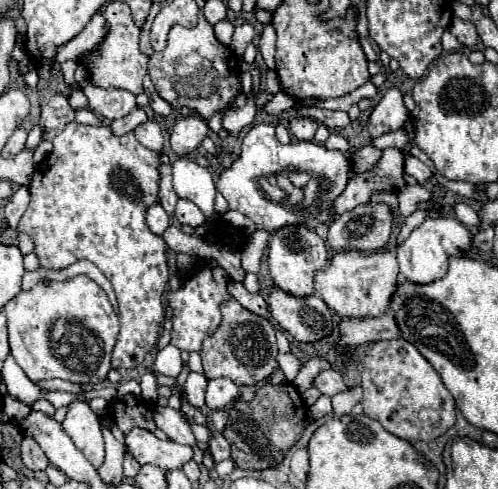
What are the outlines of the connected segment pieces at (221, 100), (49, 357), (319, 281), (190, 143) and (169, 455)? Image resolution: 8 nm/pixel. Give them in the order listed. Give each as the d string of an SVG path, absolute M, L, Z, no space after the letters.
M154 3L150 9L150 15L142 27L140 33L140 51L148 53L148 75L152 83L156 85L158 95L168 101L174 109L188 107L196 111L200 117L208 119L210 115L228 109L228 105L238 97L240 93L240 77L238 77L238 57L222 45L216 35L212 25L202 17L200 13L200 23L190 29L188 39L168 39L168 45L164 51L154 51L150 41L148 41L148 31L150 25L160 11L160 3Z
M76 275L66 281L40 281L30 291L20 291L12 301L8 301L8 305L4 305L4 313L8 317L10 353L30 381L64 379L82 387L96 387L106 379L118 337L118 317L106 291L88 275Z
M338 251L324 269L314 273L314 293L340 317L378 317L388 309L390 297L396 291L396 279L398 261L392 251Z
M184 117L180 119L174 127L172 127L172 133L170 133L170 147L174 149L174 153L178 153L180 157L184 155L190 155L194 153L202 139L206 137L208 133L208 125L206 121L202 121L200 117Z
M132 429L124 435L124 453L132 455L140 465L158 465L160 469L180 469L192 459L192 447L174 443L170 439L160 441L146 429Z

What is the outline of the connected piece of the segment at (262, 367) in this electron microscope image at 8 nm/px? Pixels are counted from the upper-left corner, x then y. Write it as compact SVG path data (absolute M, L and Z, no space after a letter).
M236 299L222 301L222 323L214 333L210 333L202 343L202 365L206 379L228 377L236 385L256 385L266 379L276 369L276 337L274 327L266 317L260 317L248 309L244 309Z

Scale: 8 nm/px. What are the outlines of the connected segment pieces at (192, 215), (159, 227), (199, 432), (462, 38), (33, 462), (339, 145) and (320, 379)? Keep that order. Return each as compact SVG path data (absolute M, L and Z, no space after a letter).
M180 199L178 201L176 211L174 211L174 217L182 225L190 225L190 227L200 227L206 221L204 213L200 213L200 209L192 201L186 201L186 199Z
M152 205L146 213L146 223L154 235L162 235L170 225L170 217L166 215L166 211L160 205Z
M192 423L192 431L194 431L194 437L196 437L196 445L200 447L200 451L206 453L206 445L208 445L208 439L210 439L210 431L202 425L194 425Z
M452 19L450 25L450 33L468 49L472 49L478 43L478 31L476 25L472 25L470 21L462 21L462 19Z
M24 437L20 443L20 455L22 455L22 463L30 469L30 471L46 471L48 467L48 459L44 453L40 453L40 447L36 445L36 441L32 437Z
M330 133L330 137L328 137L328 141L324 143L324 147L326 149L340 149L340 151L348 151L348 141L344 139L344 137L340 137L340 135L336 135L336 133Z
M326 369L324 373L318 373L316 381L312 385L316 389L320 389L322 395L328 395L328 397L332 397L332 395L336 395L340 391L346 391L346 385L344 385L340 373L336 373L332 369Z

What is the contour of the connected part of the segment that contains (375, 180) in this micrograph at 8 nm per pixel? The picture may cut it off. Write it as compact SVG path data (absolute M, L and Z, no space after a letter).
M384 149L380 161L372 169L364 173L356 173L350 179L346 191L334 203L336 215L342 215L362 203L368 203L372 193L380 193L380 191L398 193L402 187L406 187L404 155L398 149Z

